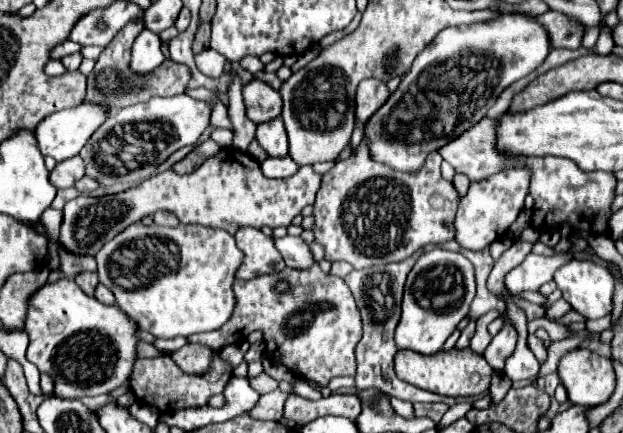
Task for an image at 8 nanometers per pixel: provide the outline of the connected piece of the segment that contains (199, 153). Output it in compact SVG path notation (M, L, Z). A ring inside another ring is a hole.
M206 140L204 144L196 146L184 160L176 162L176 164L172 166L172 170L178 172L178 174L190 174L190 172L194 172L200 164L204 164L204 160L208 160L208 156L212 156L212 154L214 154L216 150L220 150L220 148L222 148L220 144L216 144L216 142L212 142L212 140Z

